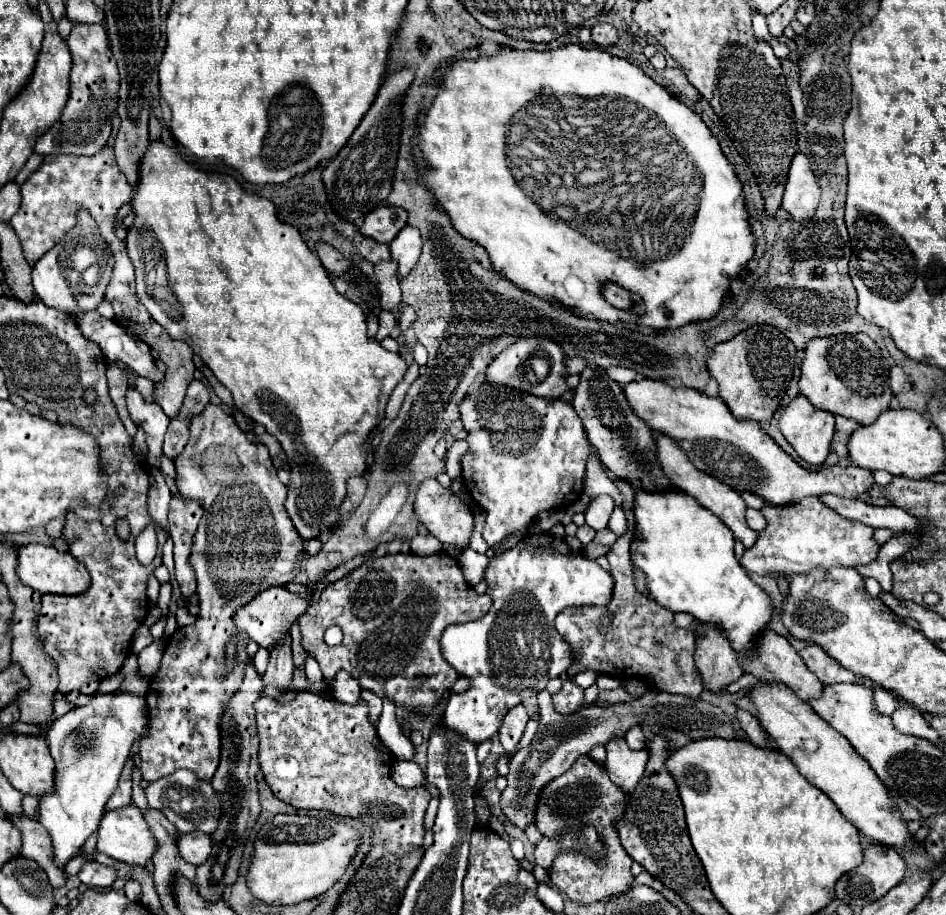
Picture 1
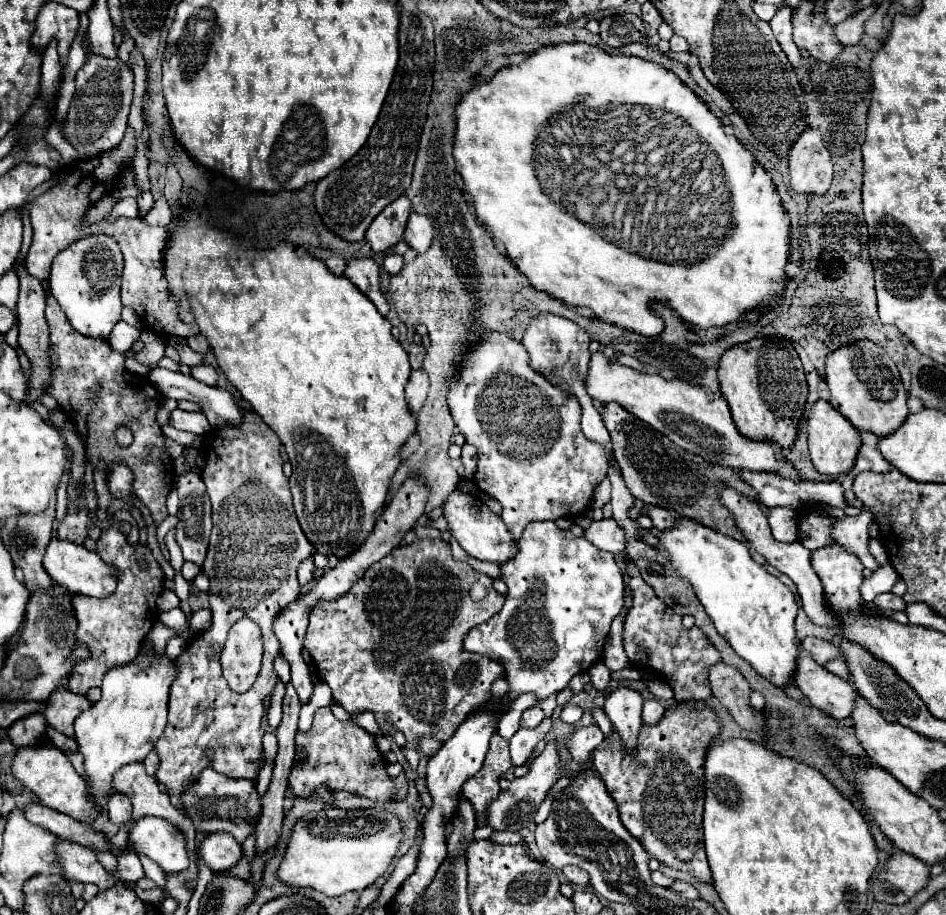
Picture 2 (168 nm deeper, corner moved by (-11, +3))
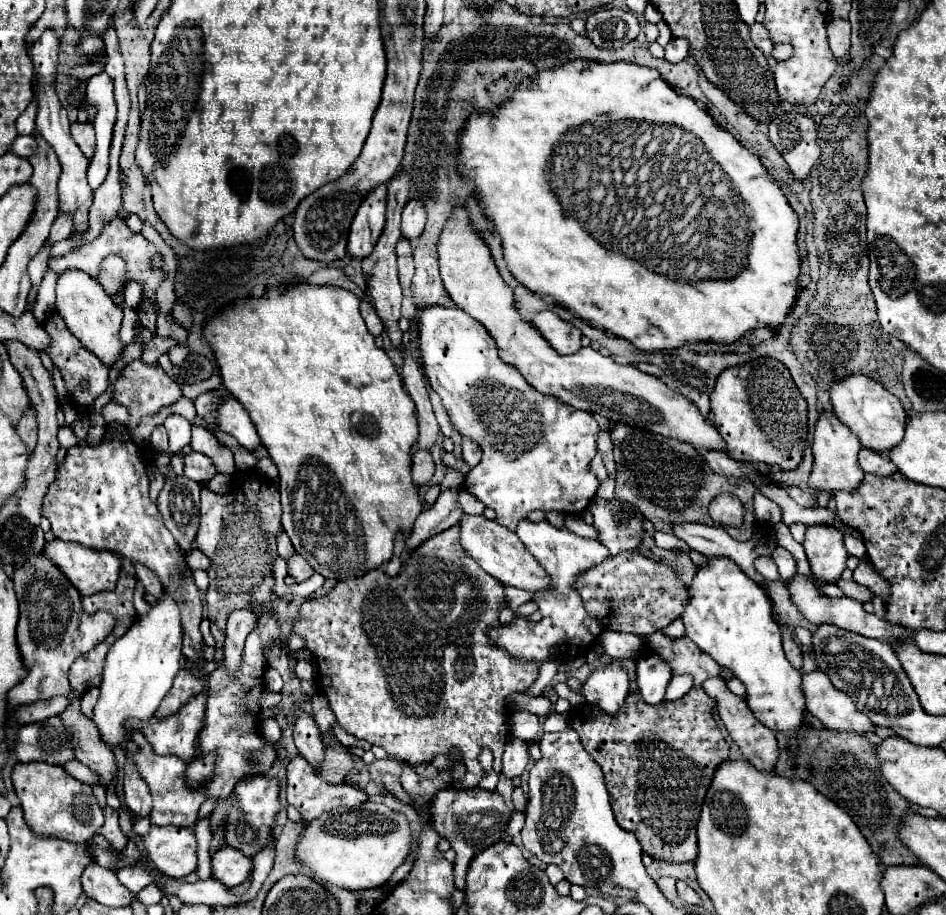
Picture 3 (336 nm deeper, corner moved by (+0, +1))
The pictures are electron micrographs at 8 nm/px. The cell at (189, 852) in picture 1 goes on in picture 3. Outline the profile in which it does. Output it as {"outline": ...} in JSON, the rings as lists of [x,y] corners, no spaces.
{"outline":[[[224,846],[222,850],[216,850],[210,856],[210,868],[216,880],[220,880],[228,888],[234,888],[242,884],[252,872],[252,860],[240,854],[240,850]]]}

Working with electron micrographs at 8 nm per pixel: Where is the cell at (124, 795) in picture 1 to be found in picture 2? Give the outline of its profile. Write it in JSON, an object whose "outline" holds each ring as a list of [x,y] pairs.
{"outline":[[[111,794],[109,802],[107,802],[107,812],[109,812],[109,820],[117,826],[125,824],[131,818],[131,802],[123,796],[123,794]]]}

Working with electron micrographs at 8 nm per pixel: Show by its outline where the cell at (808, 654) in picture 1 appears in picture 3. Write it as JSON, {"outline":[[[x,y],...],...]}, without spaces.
{"outline":[[[784,638],[782,644],[784,644],[784,654],[786,654],[788,662],[790,662],[794,668],[800,670],[800,668],[802,668],[802,650],[800,650],[800,646],[794,642],[794,638]]]}

